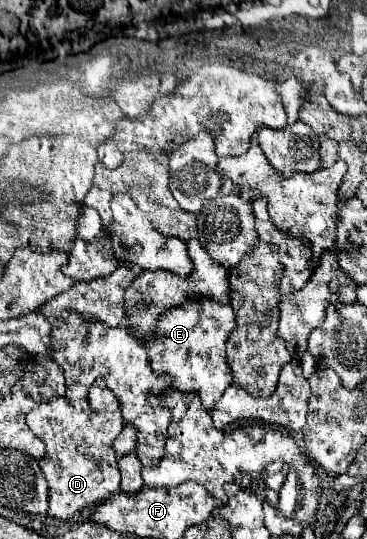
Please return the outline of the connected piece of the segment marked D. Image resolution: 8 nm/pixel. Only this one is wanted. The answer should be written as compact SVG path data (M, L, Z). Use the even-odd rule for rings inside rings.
M93 384L88 391L88 400L92 411L76 411L64 397L54 397L48 403L42 403L34 407L26 415L26 423L32 429L36 437L40 437L46 443L46 455L40 459L40 469L50 485L50 515L58 519L72 519L82 509L96 505L116 491L120 491L120 473L118 473L118 457L112 449L114 439L124 429L124 419L120 413L120 405L115 394L107 387L99 387Z

